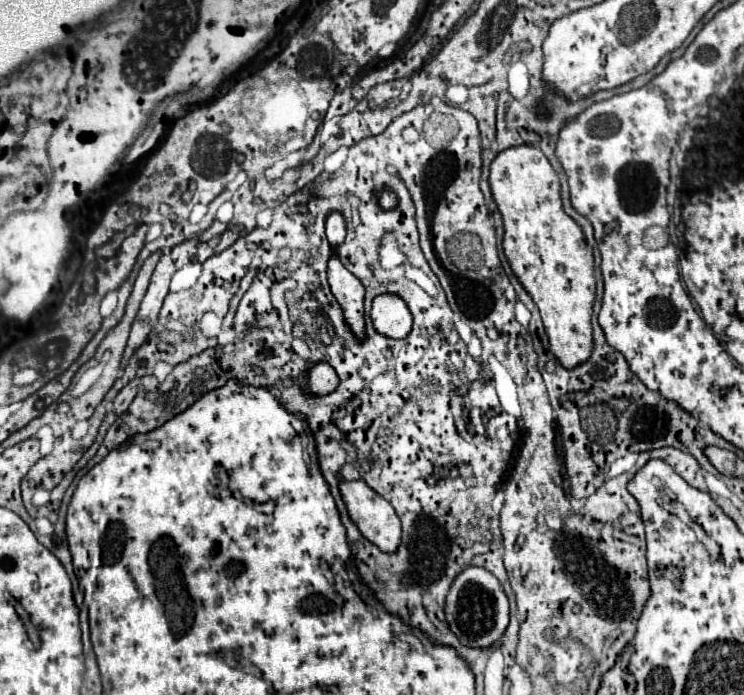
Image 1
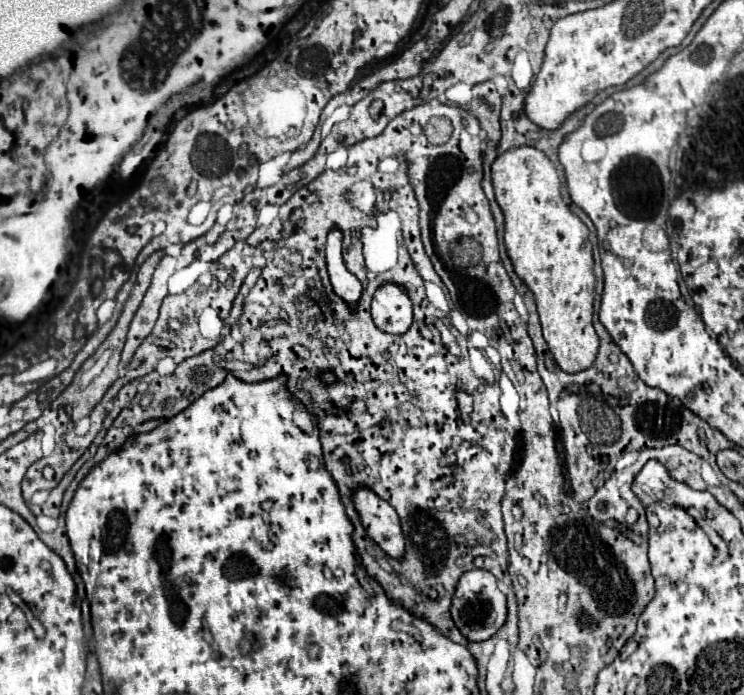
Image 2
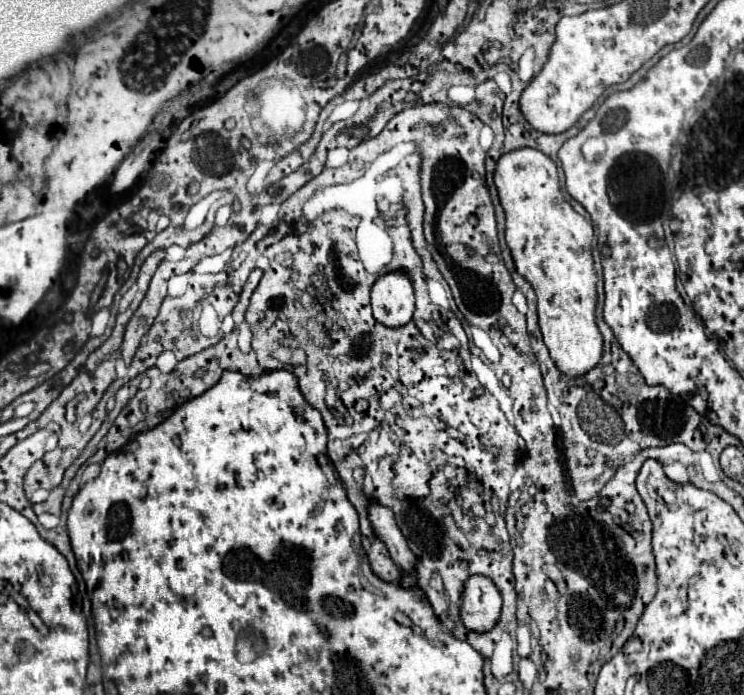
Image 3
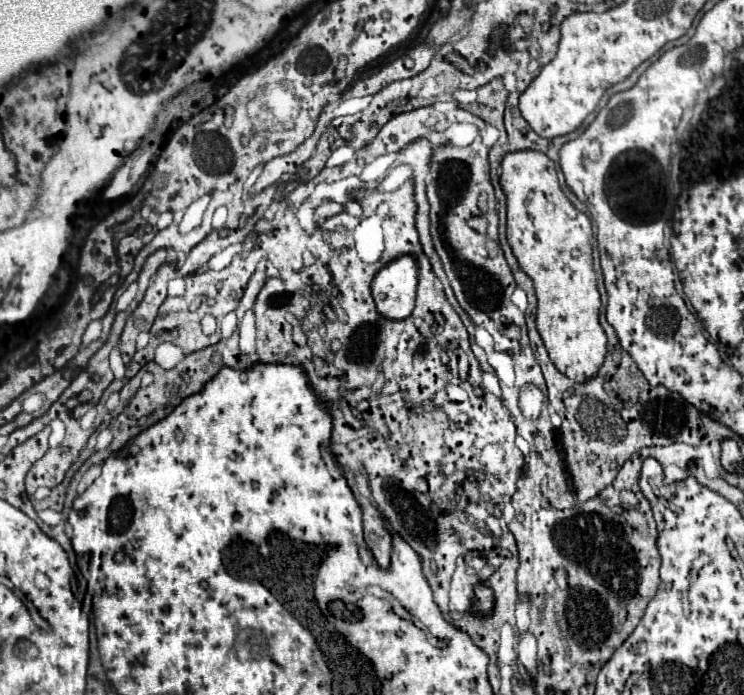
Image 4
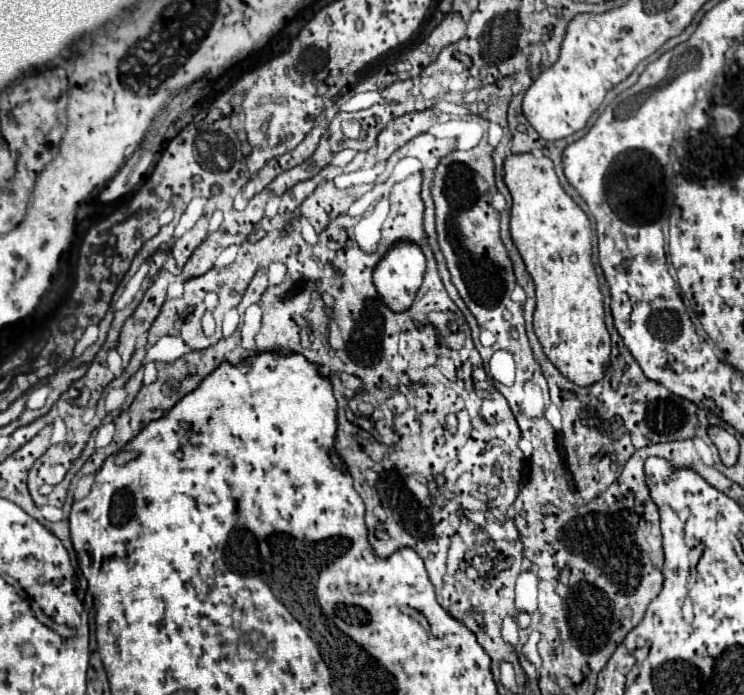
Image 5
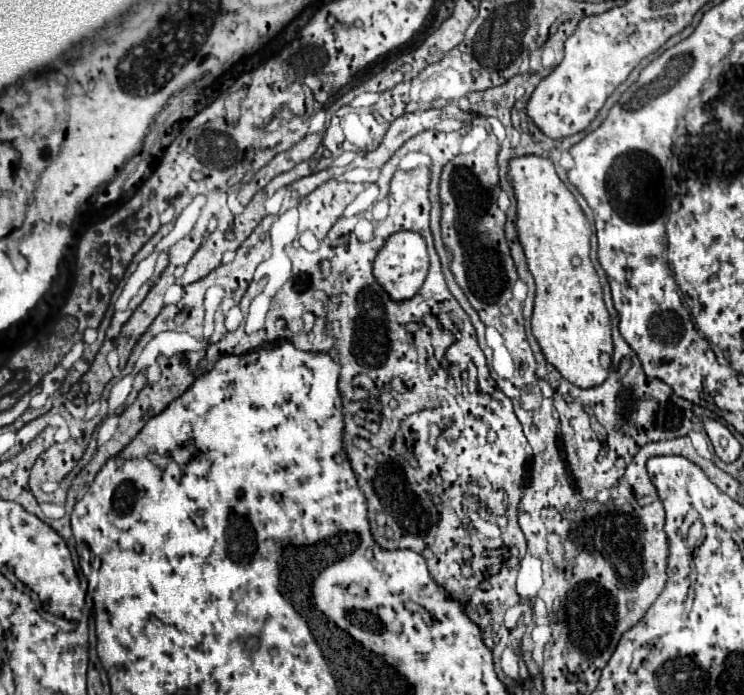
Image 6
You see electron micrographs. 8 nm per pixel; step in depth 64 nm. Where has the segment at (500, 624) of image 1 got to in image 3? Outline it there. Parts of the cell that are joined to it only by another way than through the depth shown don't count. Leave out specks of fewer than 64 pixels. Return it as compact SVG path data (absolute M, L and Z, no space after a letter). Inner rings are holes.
M472 576L464 584L462 622L468 630L486 632L498 622L502 596L494 582L486 576Z

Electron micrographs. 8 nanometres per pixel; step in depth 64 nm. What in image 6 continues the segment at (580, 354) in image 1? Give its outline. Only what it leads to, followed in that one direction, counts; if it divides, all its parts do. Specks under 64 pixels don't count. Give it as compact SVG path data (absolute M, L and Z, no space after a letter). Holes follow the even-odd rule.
M514 158L510 162L510 176L518 200L518 238L536 280L532 334L548 364L568 382L578 388L594 388L610 374L614 344L610 314L604 306L602 288L590 262L590 224L548 158ZM574 256L582 260L578 268L572 266Z

